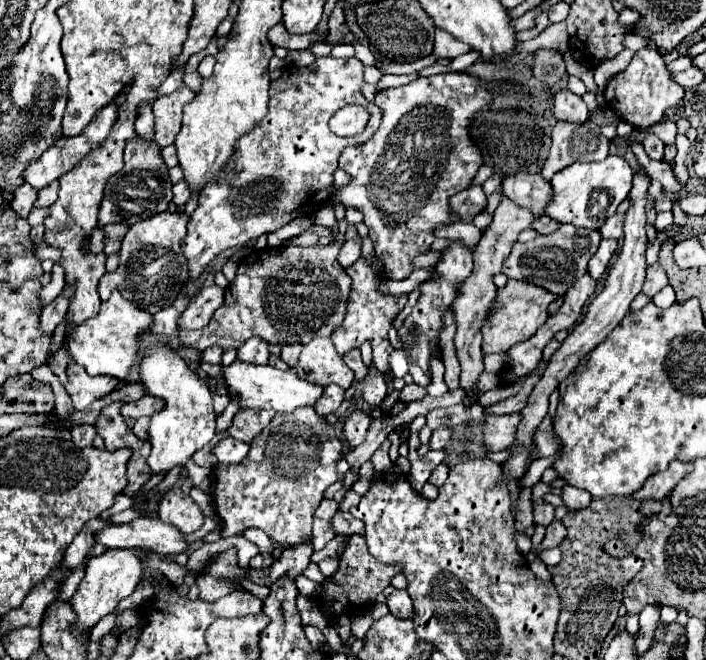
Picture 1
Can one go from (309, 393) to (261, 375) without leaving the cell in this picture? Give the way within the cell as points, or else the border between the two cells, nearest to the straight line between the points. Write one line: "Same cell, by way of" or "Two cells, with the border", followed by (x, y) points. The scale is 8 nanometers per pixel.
Same cell, by way of (285, 384)

